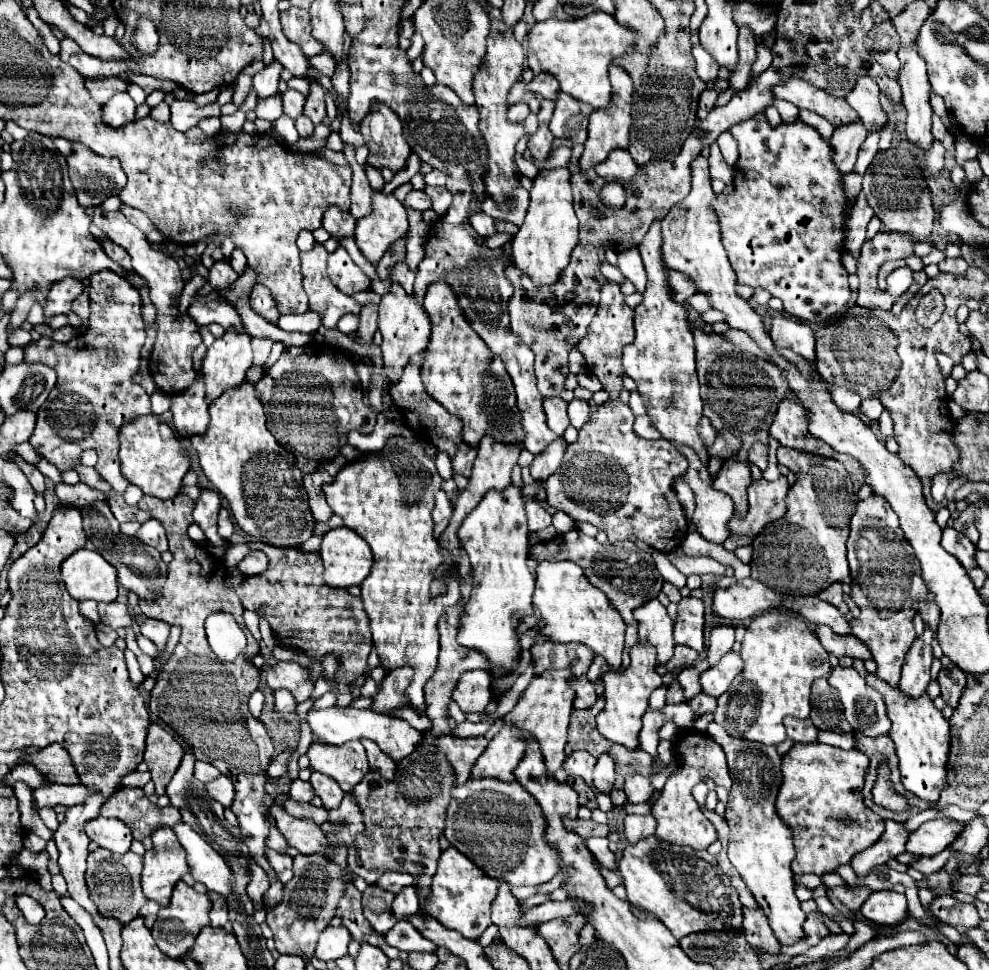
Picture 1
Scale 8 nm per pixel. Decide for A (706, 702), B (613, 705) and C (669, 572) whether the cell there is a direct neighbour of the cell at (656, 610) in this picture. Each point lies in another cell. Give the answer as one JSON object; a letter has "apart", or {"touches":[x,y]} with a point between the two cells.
{"A":"apart","B":{"touches":[654,648]},"C":"apart"}

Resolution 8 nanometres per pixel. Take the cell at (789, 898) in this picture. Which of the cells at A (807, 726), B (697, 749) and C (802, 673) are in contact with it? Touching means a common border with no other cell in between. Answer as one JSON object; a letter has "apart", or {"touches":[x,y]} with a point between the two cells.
{"A":{"touches":[777,751]},"B":{"touches":[725,757]},"C":{"touches":[741,738]}}

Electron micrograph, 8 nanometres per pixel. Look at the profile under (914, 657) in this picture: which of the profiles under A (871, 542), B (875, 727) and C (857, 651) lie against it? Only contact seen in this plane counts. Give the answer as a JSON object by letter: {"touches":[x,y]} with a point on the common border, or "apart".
{"A":{"touches":[904,662]},"B":"apart","C":"apart"}

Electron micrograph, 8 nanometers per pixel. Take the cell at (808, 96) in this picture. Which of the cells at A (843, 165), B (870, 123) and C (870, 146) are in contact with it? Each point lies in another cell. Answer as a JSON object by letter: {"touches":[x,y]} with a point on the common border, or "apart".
{"A":{"touches":[847,125]},"B":{"touches":[853,109]},"C":"apart"}

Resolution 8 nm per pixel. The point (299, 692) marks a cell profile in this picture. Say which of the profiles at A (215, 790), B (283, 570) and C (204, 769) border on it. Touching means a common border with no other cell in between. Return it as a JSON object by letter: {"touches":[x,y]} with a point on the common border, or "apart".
{"A":"apart","B":{"touches":[309,674]},"C":"apart"}

